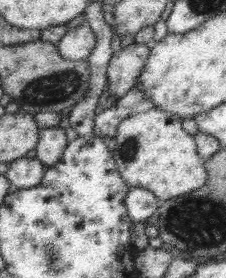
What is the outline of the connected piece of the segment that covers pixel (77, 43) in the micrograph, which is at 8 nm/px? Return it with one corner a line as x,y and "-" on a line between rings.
87,23
67,30
65,36
56,44
59,56
65,60
87,60
95,48
97,38

